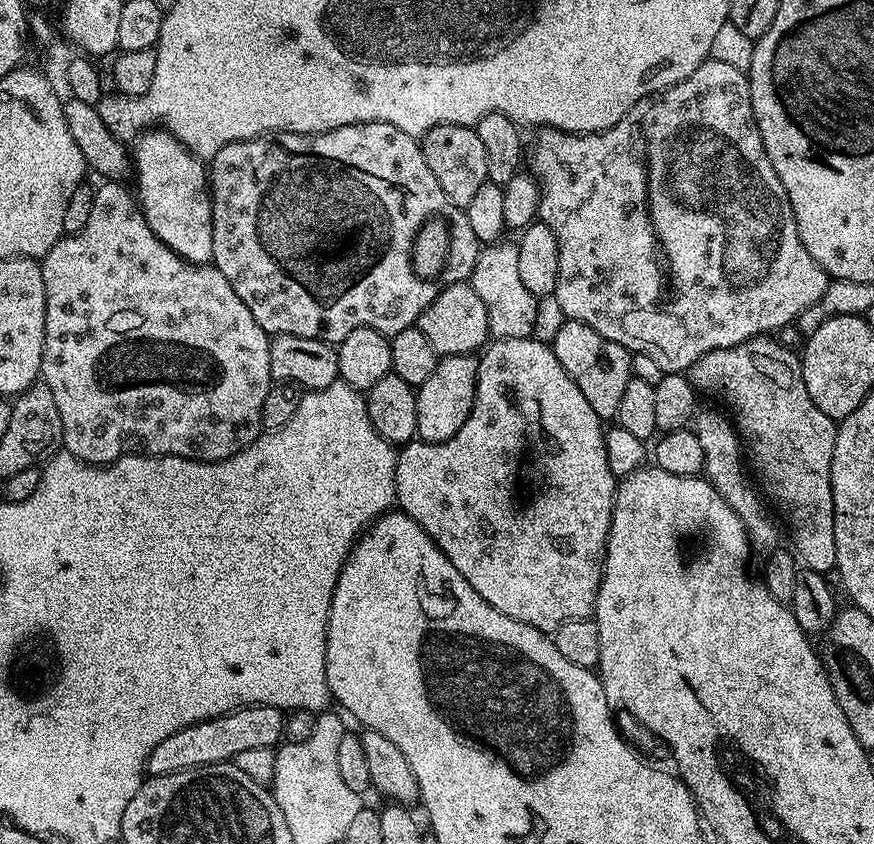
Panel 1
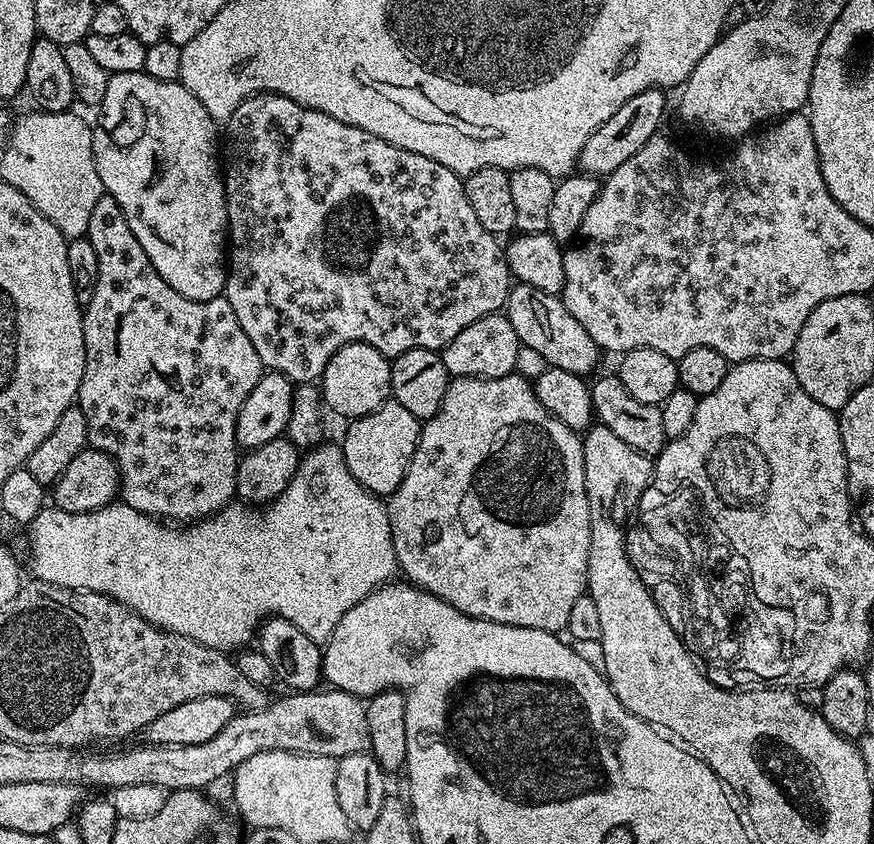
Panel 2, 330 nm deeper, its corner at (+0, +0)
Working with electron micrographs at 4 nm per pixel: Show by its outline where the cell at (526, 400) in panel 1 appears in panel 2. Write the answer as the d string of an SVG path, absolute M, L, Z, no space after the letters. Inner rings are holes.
M513 374L502 378L458 376L449 379L446 398L438 414L423 421L418 446L410 466L387 501L390 530L394 538L394 554L403 579L416 585L423 592L442 598L450 606L462 610L462 614L479 620L502 622L510 626L526 626L534 630L563 633L568 626L570 609L588 587L588 559L590 558L590 502L586 494L584 477L584 445L581 437L554 418L538 402L531 379Z

